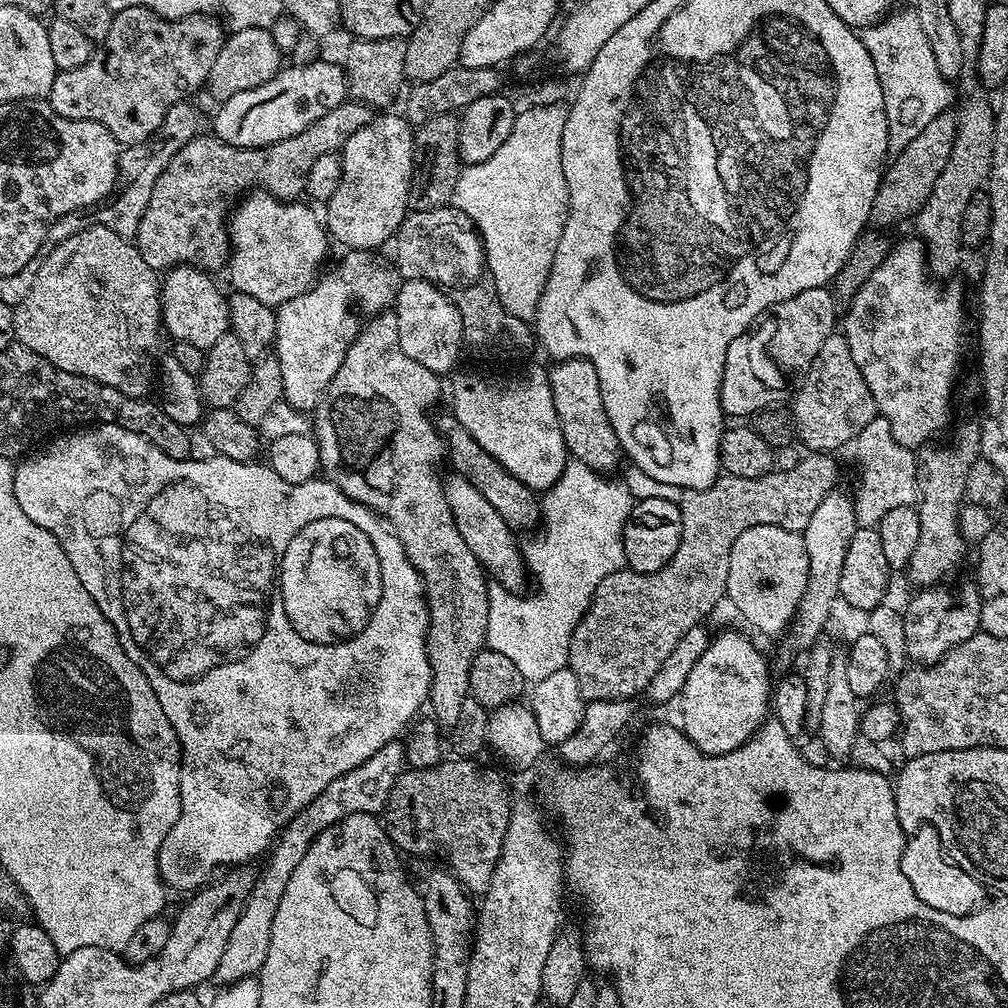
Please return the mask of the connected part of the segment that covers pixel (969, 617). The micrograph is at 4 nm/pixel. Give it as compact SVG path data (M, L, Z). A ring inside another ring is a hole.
M975 583L960 584L957 588L944 587L948 586L928 586L917 591L909 604L903 608L905 654L909 661L917 665L938 662L954 646L980 631L982 597Z

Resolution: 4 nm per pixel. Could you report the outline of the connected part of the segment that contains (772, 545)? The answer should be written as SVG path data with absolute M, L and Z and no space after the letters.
M767 524L766 526L750 526L734 542L728 559L728 577L726 578L727 599L744 615L744 620L752 628L765 632L768 636L787 633L796 611L800 609L800 599L806 590L808 581L808 555L803 535L799 532L782 530L782 526Z

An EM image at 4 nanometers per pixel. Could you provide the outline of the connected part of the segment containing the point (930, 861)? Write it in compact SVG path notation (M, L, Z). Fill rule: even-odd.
M925 824L918 827L920 828L913 835L911 833L905 841L901 859L902 874L905 875L911 889L917 894L919 900L926 905L934 902L930 895L934 889L935 894L940 899L952 902L945 907L948 914L968 916L975 912L987 901L987 889L970 874L966 874L964 870L948 860L941 846L941 836L935 827Z

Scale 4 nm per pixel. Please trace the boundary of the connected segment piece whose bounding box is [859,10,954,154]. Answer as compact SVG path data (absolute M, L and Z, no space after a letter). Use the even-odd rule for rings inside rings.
M915 11L894 12L859 33L860 40L874 62L874 70L878 70L878 82L882 82L884 109L888 119L888 150L892 154L902 151L906 142L911 142L928 123L934 122L938 114L949 111L951 104L948 103L953 103L954 100L953 85L942 78L938 66L934 63L934 50L930 50L930 42L922 31L922 22Z

